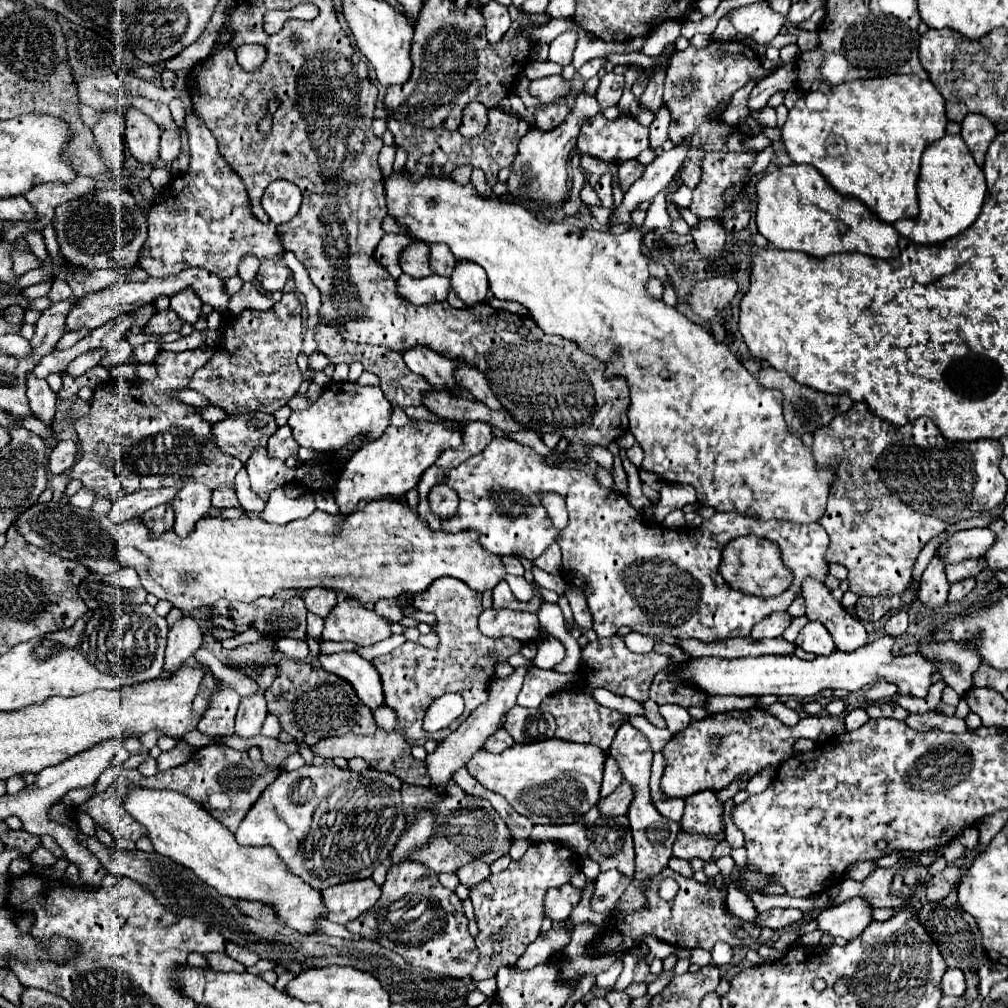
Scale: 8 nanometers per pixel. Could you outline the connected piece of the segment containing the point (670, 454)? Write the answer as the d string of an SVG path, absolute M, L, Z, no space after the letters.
M392 173L390 177L386 177L384 181L386 185L386 203L388 203L388 213L394 215L394 219L408 227L410 235L426 245L432 243L446 243L450 247L450 251L454 253L454 257L458 261L474 261L478 265L482 265L488 273L488 281L490 281L490 291L496 299L508 299L508 301L518 301L524 307L528 307L530 317L538 323L538 327L544 333L556 333L562 335L564 339L576 341L582 349L586 349L588 353L596 355L600 361L608 363L606 375L624 375L628 385L630 385L630 409L628 409L628 419L630 419L630 431L634 433L636 441L642 445L644 449L644 461L640 469L646 471L656 471L658 475L662 475L668 483L692 483L696 487L698 493L698 501L704 505L714 507L716 511L740 511L740 513L748 513L748 515L758 515L762 519L782 519L782 521L794 521L794 523L814 523L822 517L822 513L826 511L826 499L828 499L828 487L832 485L832 473L830 471L816 471L816 463L812 459L812 451L794 435L788 433L784 417L782 417L782 395L776 389L766 389L762 387L754 375L750 375L744 365L730 353L730 349L716 341L714 335L710 335L706 329L694 325L690 319L686 319L682 313L678 313L674 307L664 305L658 299L650 299L646 295L646 281L650 277L648 273L648 261L646 255L642 253L642 240L644 234L653 229L664 228L671 226L671 220L667 212L667 192L675 192L681 186L675 179L670 185L658 193L653 202L650 204L645 221L640 229L632 229L620 235L614 233L606 233L606 231L596 231L596 229L580 229L572 223L540 223L536 219L534 213L530 213L528 209L524 209L522 205L516 203L500 203L496 199L486 199L480 197L476 193L476 189L466 183L466 185L458 185L454 183L450 177L444 179L432 179L432 177L424 177L422 181L414 183L406 177L406 173Z

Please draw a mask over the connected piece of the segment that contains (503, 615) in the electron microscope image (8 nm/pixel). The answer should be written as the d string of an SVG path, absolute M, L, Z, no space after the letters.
M484 609L478 627L484 635L490 637L502 637L510 635L524 643L534 641L540 635L540 623L538 615L532 615L528 611L510 611L510 609Z

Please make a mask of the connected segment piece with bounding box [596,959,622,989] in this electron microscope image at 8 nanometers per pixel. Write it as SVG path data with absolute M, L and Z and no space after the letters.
M618 959L608 971L604 971L604 973L600 973L598 977L596 977L596 985L598 987L610 987L610 985L614 985L616 983L616 979L618 979L618 975L620 975L620 971L622 971L622 961Z

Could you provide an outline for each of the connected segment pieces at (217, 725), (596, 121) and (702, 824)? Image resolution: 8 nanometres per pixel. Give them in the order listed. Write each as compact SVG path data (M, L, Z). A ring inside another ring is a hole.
M236 691L216 693L204 719L200 719L198 723L198 731L216 737L234 735L234 717L236 717L238 703L240 703L240 695Z
M604 115L590 117L582 123L582 129L580 129L580 135L578 135L578 149L582 153L588 153L588 155L602 159L606 163L610 163L614 159L620 159L620 161L636 159L646 147L648 147L648 127L640 125L638 119L626 117L626 115L620 115L614 121L606 119Z
M702 791L685 799L684 819L680 821L680 827L688 833L716 835L724 825L722 815L724 815L724 807L716 799L716 792ZM692 803L700 803L700 805L696 807Z

